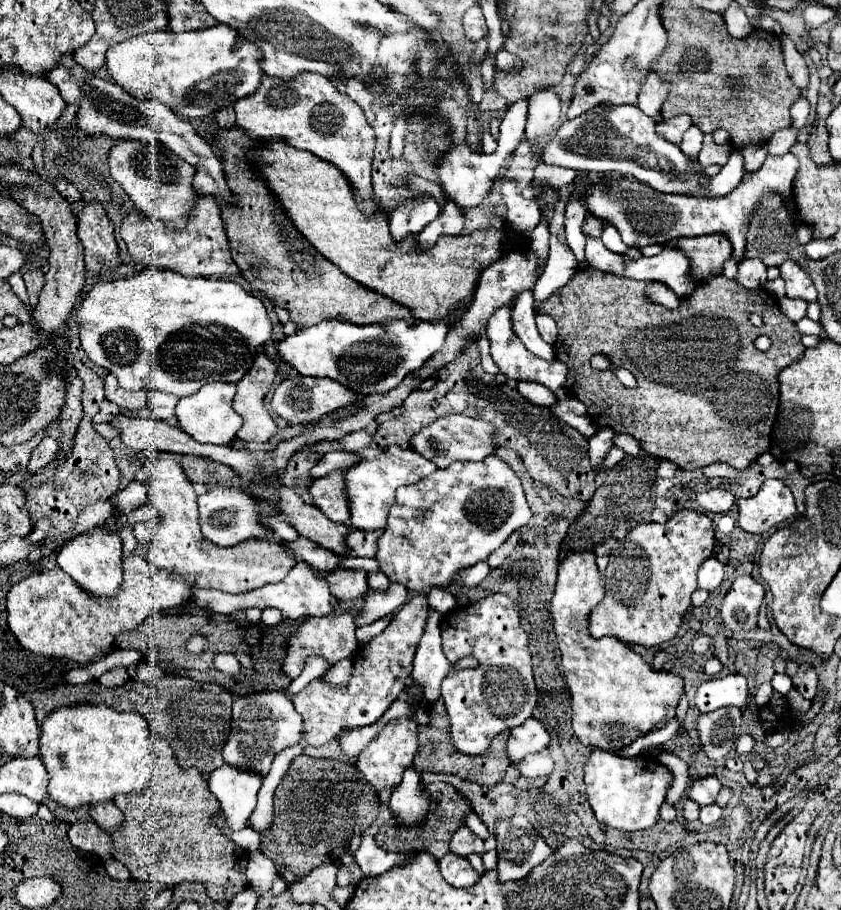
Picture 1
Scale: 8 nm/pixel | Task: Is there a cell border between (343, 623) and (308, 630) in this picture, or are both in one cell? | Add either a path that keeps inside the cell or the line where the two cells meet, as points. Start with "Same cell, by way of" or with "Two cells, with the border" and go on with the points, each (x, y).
Same cell, by way of (325, 627)

